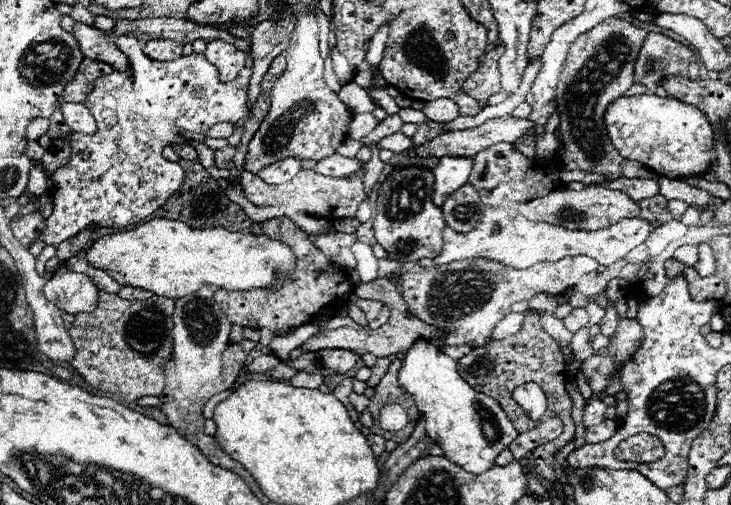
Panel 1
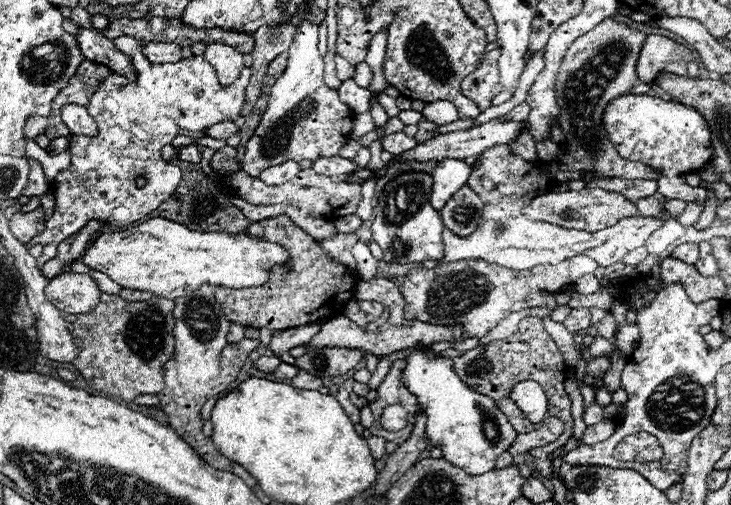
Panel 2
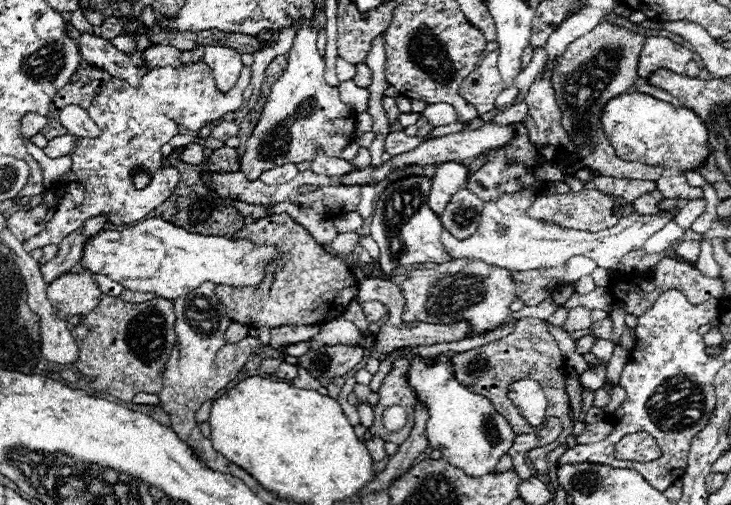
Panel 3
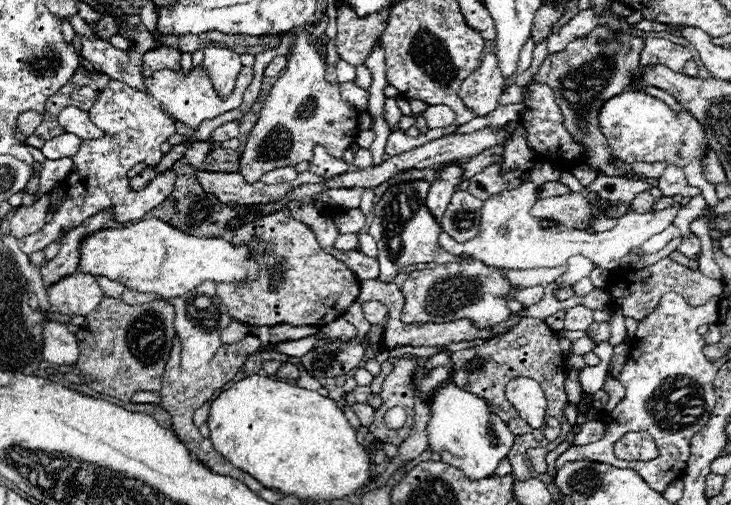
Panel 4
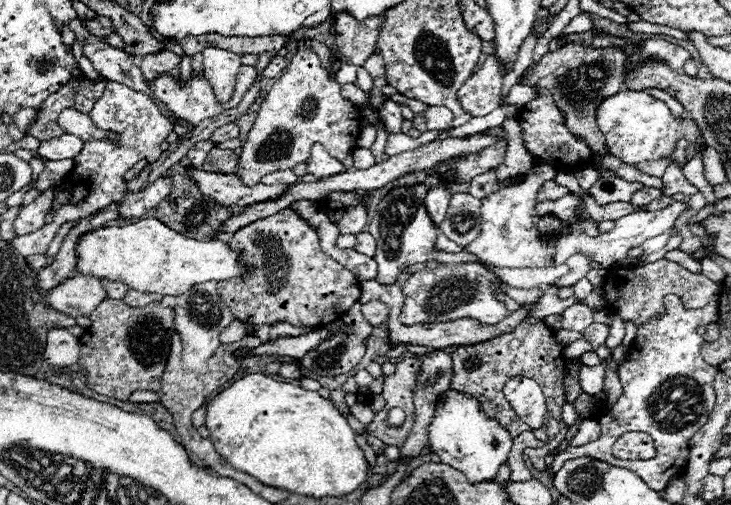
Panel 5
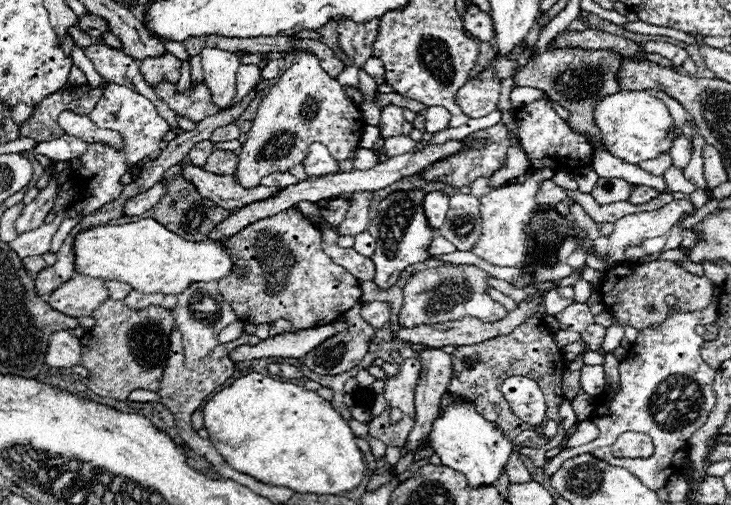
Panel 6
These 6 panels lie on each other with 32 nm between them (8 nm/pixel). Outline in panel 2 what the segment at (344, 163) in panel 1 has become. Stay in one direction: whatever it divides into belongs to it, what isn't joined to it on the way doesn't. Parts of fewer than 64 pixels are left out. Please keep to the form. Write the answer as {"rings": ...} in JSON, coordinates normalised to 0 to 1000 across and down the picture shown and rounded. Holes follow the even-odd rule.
{"rings":[[[440,309],[438,317],[432,317],[427,325],[427,337],[432,345],[443,345],[443,349],[468,349],[468,345],[482,345],[484,337],[490,337],[490,329],[473,313],[465,309]]]}

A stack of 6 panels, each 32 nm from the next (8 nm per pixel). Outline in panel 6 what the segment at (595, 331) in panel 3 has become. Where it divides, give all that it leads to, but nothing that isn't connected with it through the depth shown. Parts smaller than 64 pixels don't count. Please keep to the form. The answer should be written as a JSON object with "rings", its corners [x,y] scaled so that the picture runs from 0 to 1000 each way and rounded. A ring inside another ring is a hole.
{"rings":[[[807,642],[799,657],[793,657],[793,673],[802,681],[802,693],[818,693],[818,685],[826,673],[826,661],[829,661],[829,650],[818,642]]]}

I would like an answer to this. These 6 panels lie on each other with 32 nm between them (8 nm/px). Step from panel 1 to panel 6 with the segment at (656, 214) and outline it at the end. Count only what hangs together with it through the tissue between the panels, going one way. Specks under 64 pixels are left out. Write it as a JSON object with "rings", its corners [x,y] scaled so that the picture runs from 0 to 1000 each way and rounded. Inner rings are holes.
{"rings":[[[867,368],[867,376],[862,380],[862,400],[865,404],[881,404],[881,400],[889,400],[892,392],[900,388],[900,376],[895,372],[884,372],[884,368]]]}

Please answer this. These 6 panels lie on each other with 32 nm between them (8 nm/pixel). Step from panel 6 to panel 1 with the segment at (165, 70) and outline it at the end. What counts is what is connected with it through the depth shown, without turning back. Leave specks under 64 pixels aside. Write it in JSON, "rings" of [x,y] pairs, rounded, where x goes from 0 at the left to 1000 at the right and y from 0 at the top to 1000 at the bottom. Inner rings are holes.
{"rings":[[[205,79],[197,87],[197,107],[213,123],[244,119],[249,111],[249,91],[238,79]]]}

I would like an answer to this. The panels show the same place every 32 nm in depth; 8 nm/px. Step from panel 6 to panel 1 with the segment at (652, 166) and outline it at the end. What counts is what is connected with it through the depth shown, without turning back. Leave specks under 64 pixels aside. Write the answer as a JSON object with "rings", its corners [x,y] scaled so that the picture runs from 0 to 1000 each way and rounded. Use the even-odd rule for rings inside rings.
{"rings":[[[832,36],[804,59],[802,67],[791,71],[788,83],[780,87],[777,111],[769,131],[769,147],[782,147],[782,162],[772,166],[766,162],[761,174],[763,194],[763,218],[766,218],[766,317],[774,337],[799,337],[810,345],[848,345],[854,352],[892,352],[897,356],[900,345],[878,323],[856,317],[845,305],[845,297],[837,289],[832,261],[826,253],[826,222],[832,206],[843,194],[848,194],[867,158],[867,127],[873,115],[873,103],[878,95],[878,83],[884,79],[886,63],[845,40]],[[774,210],[785,210],[791,218],[774,218]]]}

